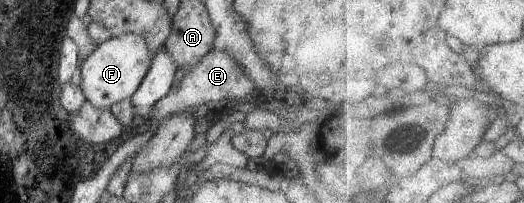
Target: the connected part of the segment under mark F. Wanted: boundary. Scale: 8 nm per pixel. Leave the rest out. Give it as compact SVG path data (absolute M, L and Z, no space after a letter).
M124 34L101 43L83 63L81 63L81 89L92 107L110 109L111 105L130 99L143 82L156 52L149 49L143 35Z

